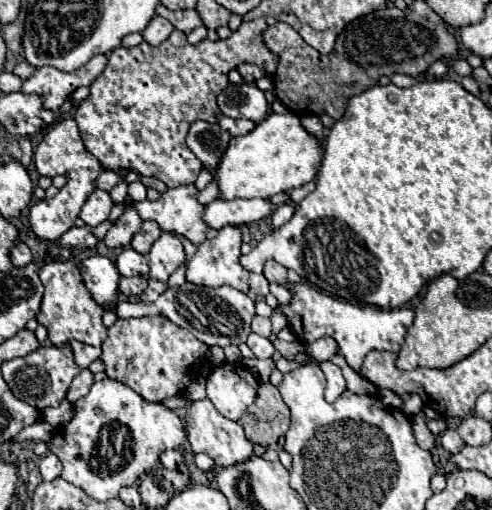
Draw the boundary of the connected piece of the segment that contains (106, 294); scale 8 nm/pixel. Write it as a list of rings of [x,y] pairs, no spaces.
[[[90,256],[80,262],[80,272],[86,288],[102,308],[116,308],[118,302],[118,280],[116,266],[106,256]]]

